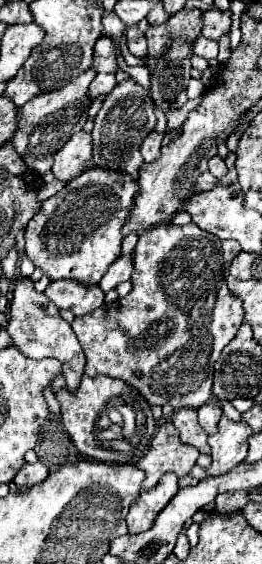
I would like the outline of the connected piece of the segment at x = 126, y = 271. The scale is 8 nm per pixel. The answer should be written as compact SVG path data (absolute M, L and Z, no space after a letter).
M126 255L126 257L118 257L118 261L114 261L110 265L110 269L106 271L106 275L102 277L100 281L100 289L104 293L108 293L110 289L114 289L118 283L122 281L128 281L130 279L130 273L132 273L132 255Z

